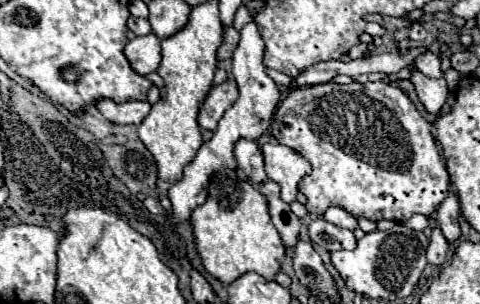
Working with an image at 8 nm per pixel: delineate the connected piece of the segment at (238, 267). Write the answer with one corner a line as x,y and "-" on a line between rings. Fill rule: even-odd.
220,172
210,180
208,198
204,206
198,206
192,212
190,220
202,266
224,286
246,272
256,272
264,280
274,280
280,272
286,248
270,220
266,198
254,186
240,180
234,172

